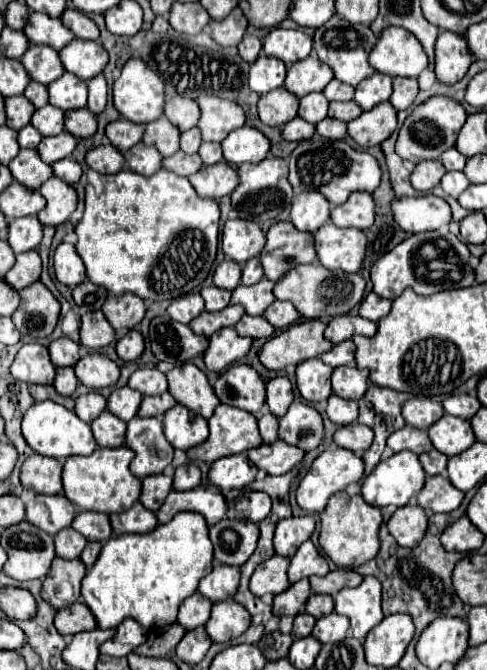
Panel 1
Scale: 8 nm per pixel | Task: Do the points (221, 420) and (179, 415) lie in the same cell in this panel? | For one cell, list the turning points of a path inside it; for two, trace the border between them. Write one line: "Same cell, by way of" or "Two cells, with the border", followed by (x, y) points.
Two cells, with the border (186, 451), (207, 441), (207, 438), (210, 434), (208, 421)

